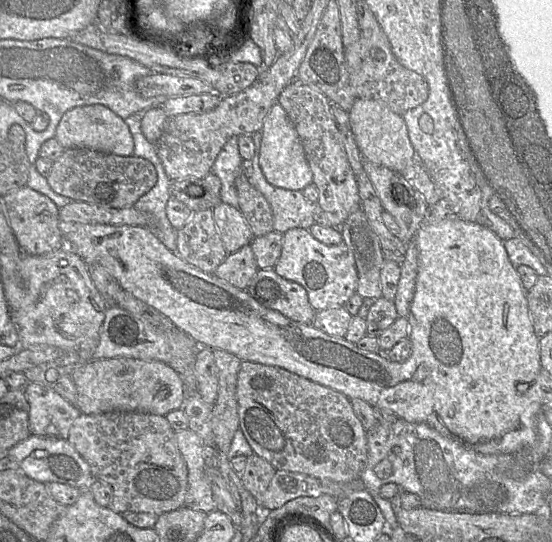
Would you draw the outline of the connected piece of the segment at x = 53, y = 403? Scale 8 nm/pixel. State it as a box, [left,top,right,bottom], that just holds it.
[24,382,81,439]

